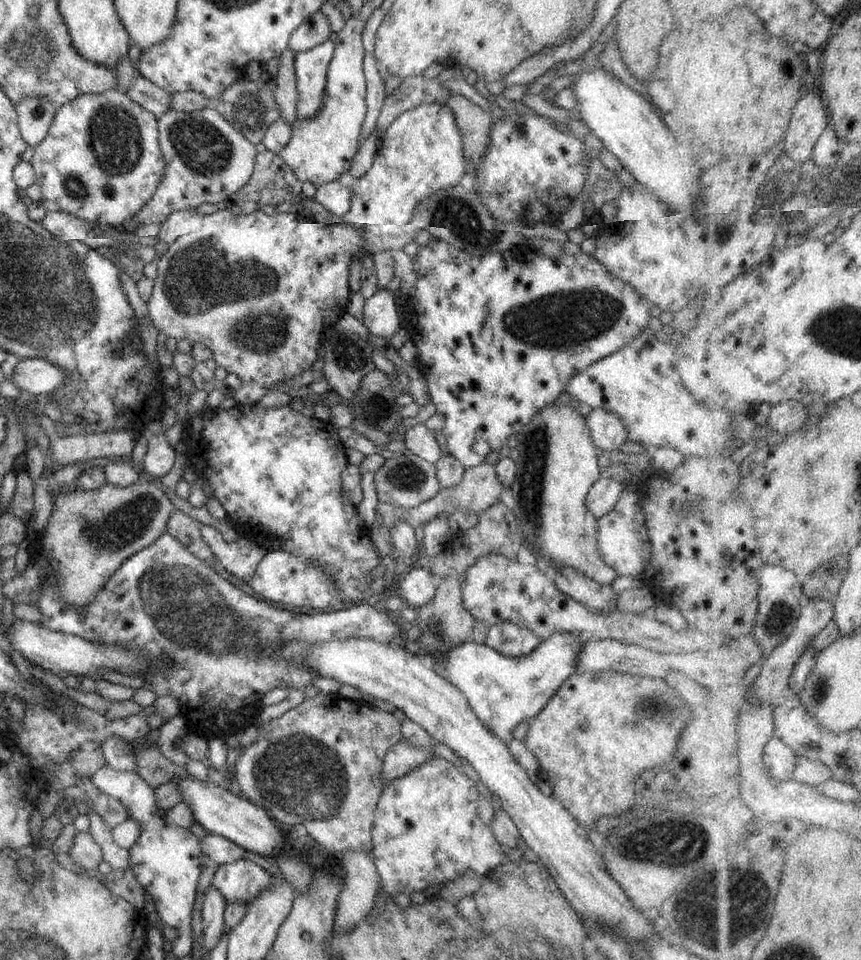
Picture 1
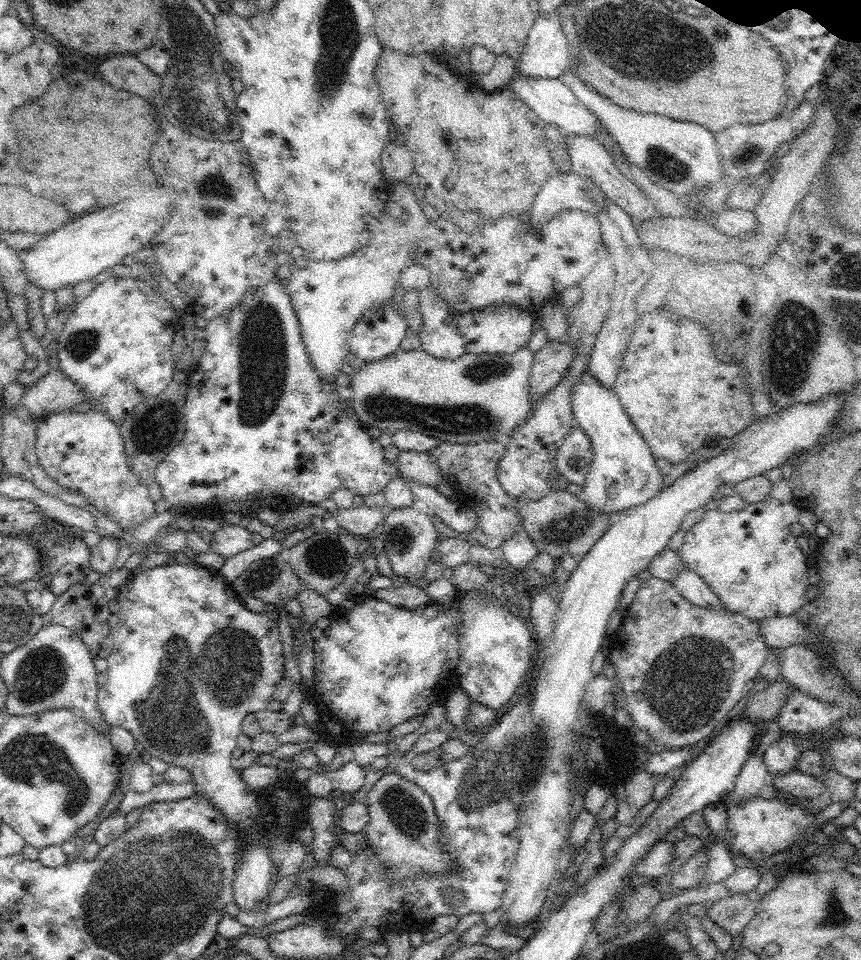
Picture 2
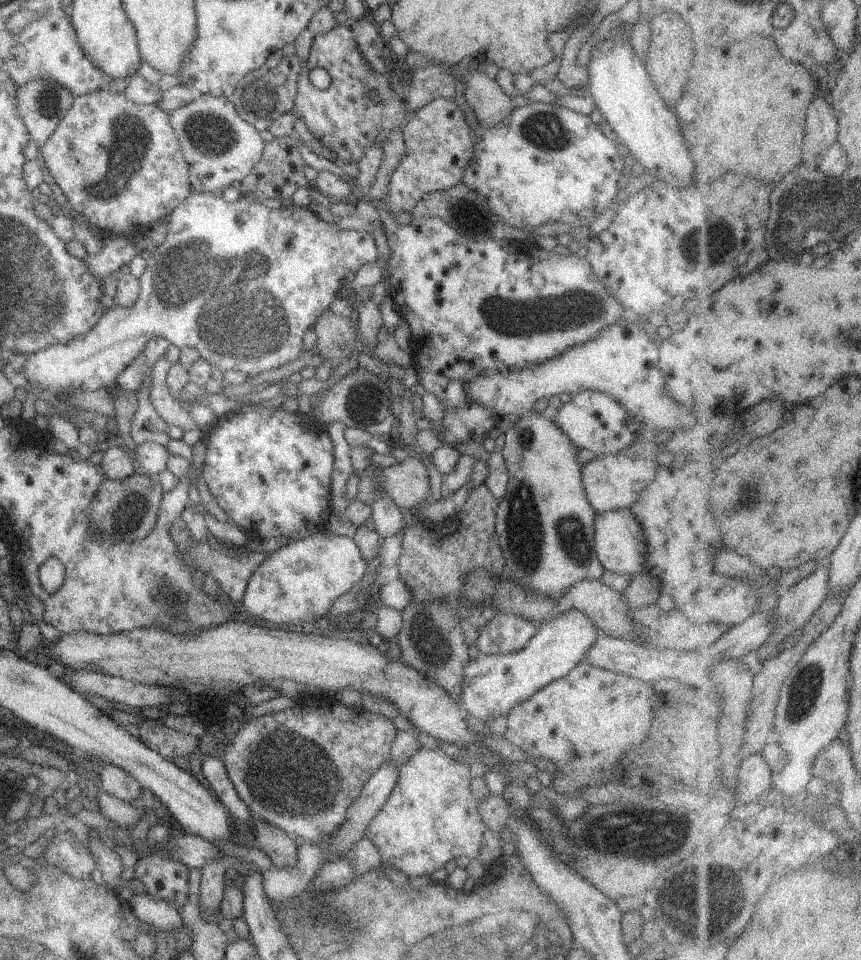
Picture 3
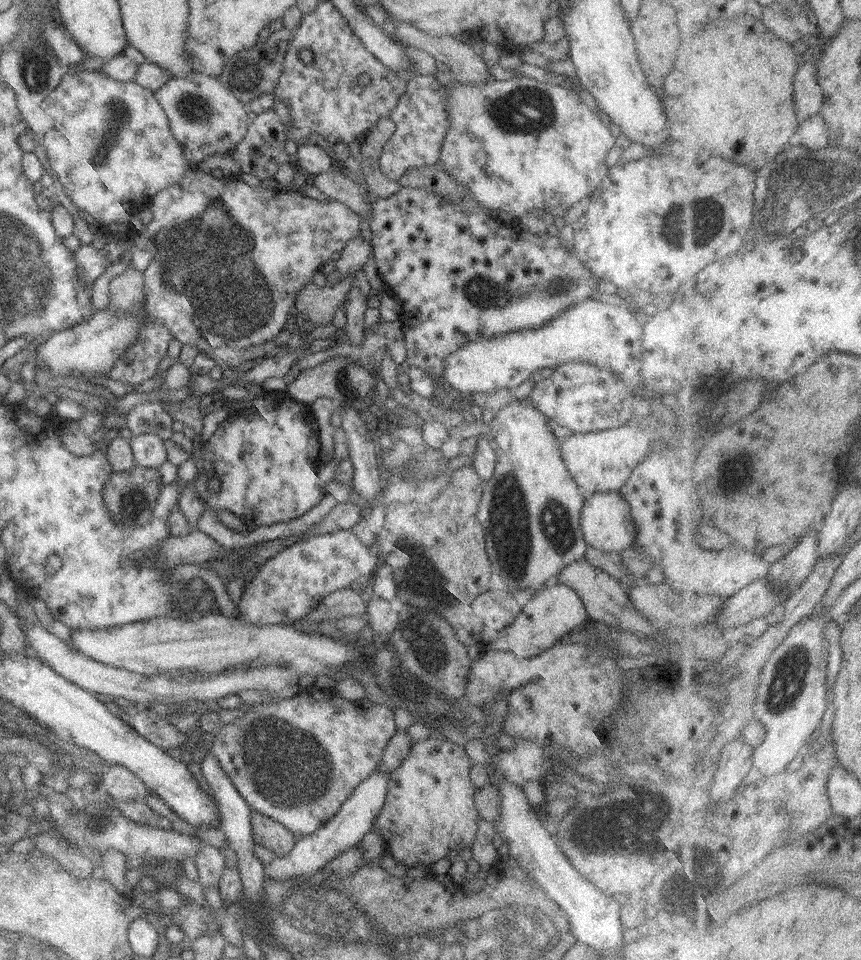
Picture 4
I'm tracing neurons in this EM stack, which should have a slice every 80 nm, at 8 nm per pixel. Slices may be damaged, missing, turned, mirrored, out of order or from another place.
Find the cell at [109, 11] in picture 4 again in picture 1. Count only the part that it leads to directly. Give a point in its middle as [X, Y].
[85, 2]

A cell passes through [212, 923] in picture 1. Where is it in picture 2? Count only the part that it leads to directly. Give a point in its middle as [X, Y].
[799, 785]

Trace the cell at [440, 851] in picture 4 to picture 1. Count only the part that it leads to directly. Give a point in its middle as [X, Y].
[424, 831]

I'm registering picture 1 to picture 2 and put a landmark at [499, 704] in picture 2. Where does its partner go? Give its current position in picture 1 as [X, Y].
[255, 592]

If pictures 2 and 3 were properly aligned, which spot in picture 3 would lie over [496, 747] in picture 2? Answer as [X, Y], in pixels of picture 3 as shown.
[204, 598]

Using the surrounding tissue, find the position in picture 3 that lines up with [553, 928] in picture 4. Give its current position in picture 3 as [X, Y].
[554, 934]

